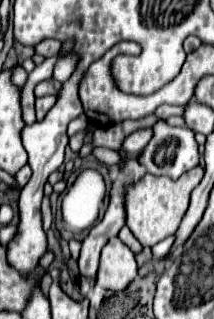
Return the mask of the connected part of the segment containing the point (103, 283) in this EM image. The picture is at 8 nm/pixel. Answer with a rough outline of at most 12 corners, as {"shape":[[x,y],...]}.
{"shape":[[118,239],[102,249],[96,287],[124,291],[138,277],[134,253]]}

